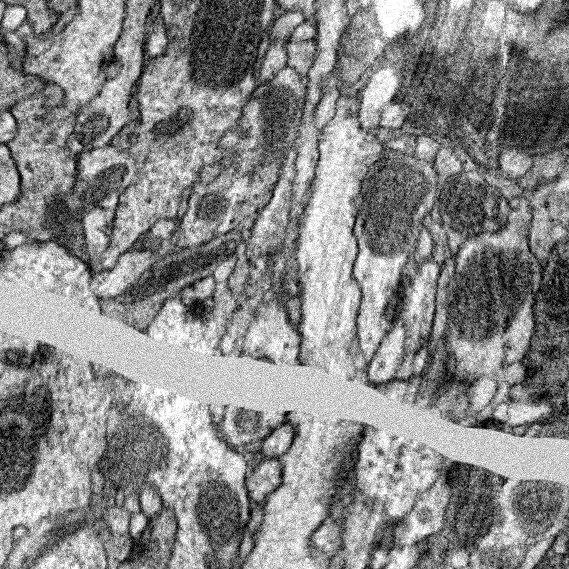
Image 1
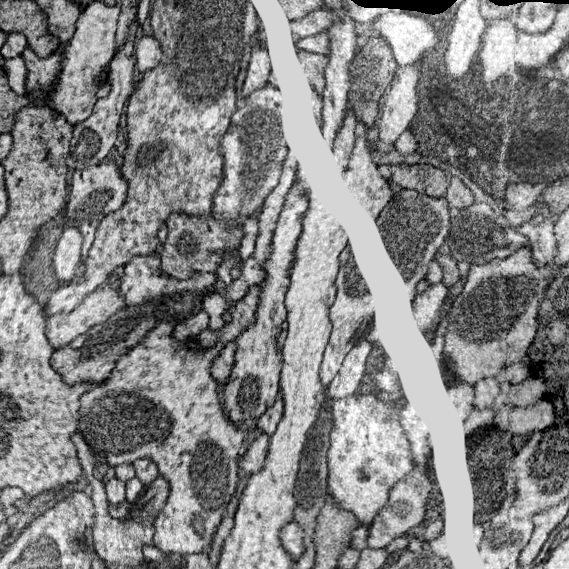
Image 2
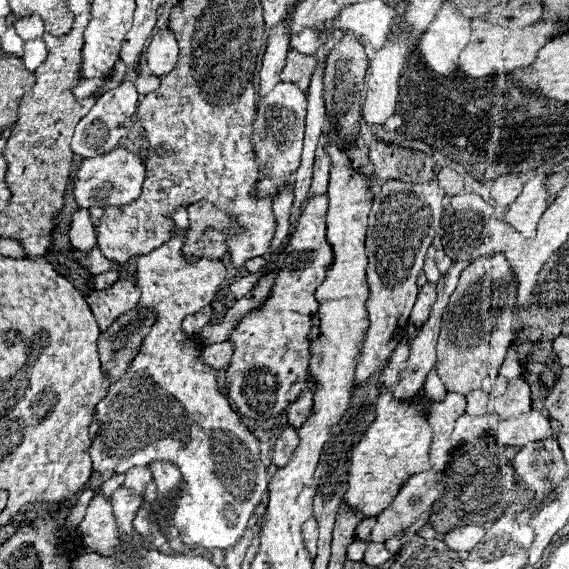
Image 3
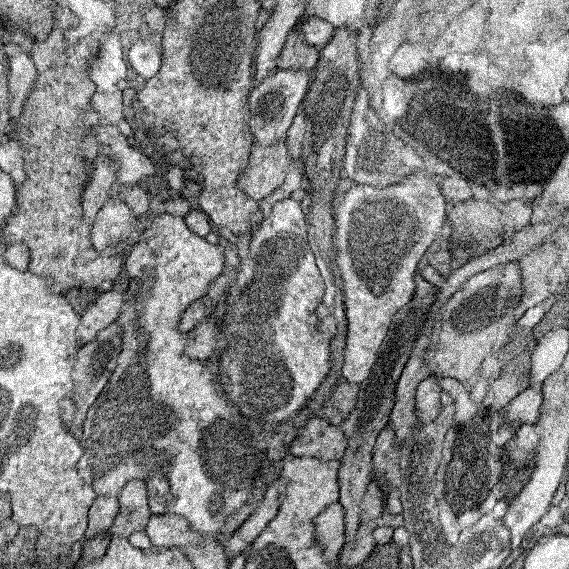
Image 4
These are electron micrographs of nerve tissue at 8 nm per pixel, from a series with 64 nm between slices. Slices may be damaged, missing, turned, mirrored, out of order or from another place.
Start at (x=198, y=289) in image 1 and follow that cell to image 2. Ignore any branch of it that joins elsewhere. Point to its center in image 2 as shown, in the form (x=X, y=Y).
(x=188, y=328)

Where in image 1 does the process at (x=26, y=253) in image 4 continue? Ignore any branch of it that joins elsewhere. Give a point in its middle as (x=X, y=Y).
(x=12, y=242)

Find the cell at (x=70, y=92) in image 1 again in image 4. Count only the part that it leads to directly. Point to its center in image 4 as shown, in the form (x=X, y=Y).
(x=97, y=13)

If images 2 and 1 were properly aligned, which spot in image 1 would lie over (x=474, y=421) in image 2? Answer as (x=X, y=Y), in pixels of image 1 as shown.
(x=473, y=417)

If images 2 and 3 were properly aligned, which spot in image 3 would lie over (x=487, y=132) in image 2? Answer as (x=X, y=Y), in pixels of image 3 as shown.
(x=476, y=123)

